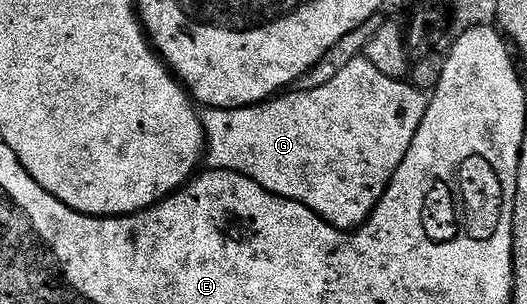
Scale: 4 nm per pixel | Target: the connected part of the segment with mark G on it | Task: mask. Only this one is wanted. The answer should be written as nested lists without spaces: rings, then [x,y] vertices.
[[[361,58],[350,62],[350,66],[344,67],[335,78],[330,78],[330,82],[326,82],[326,86],[309,86],[305,92],[288,90],[283,94],[273,96],[271,100],[265,100],[263,104],[251,104],[248,108],[207,109],[202,116],[207,167],[209,169],[225,168],[231,172],[249,176],[251,180],[258,182],[258,186],[262,186],[268,192],[273,192],[275,196],[304,204],[311,212],[319,214],[333,228],[355,230],[367,220],[378,201],[384,197],[388,183],[394,178],[402,158],[406,158],[406,150],[410,150],[410,142],[414,142],[414,134],[418,134],[418,126],[422,126],[422,118],[428,109],[429,97],[423,91],[409,86],[407,83],[404,85],[404,83],[403,79],[395,80],[382,74],[382,70],[376,69],[367,58]]]

